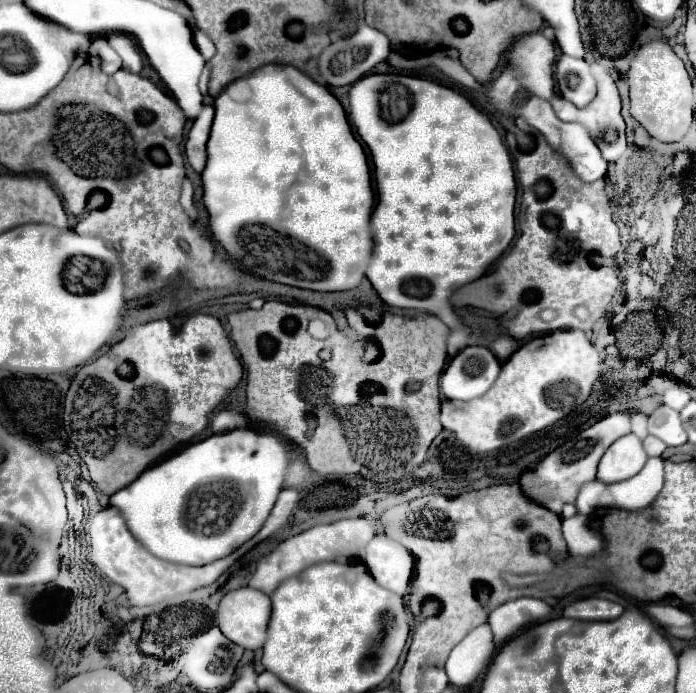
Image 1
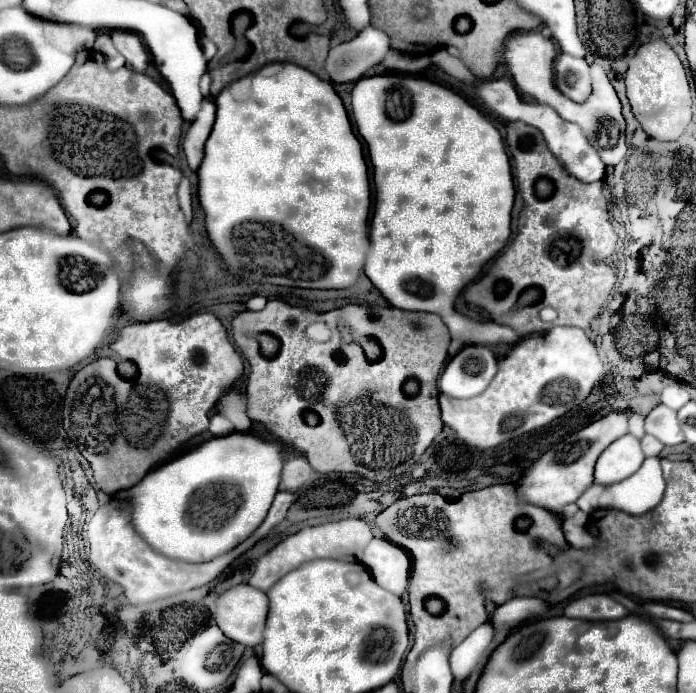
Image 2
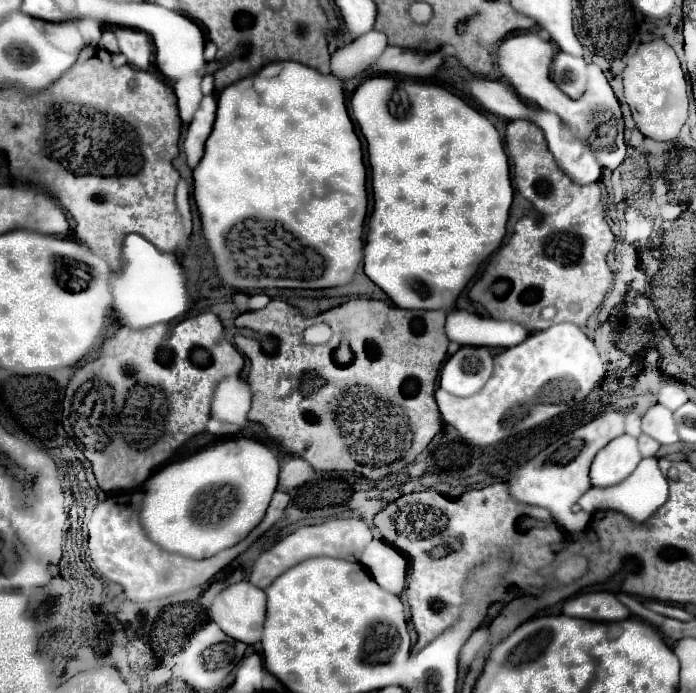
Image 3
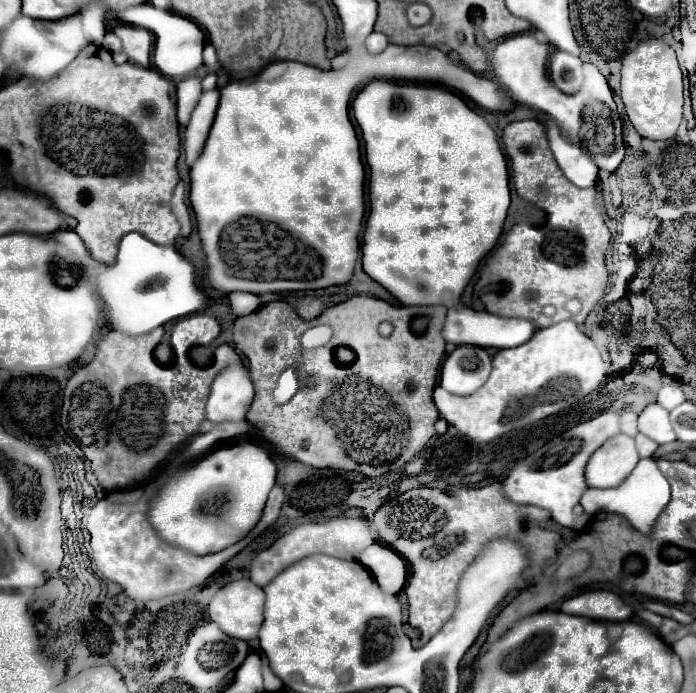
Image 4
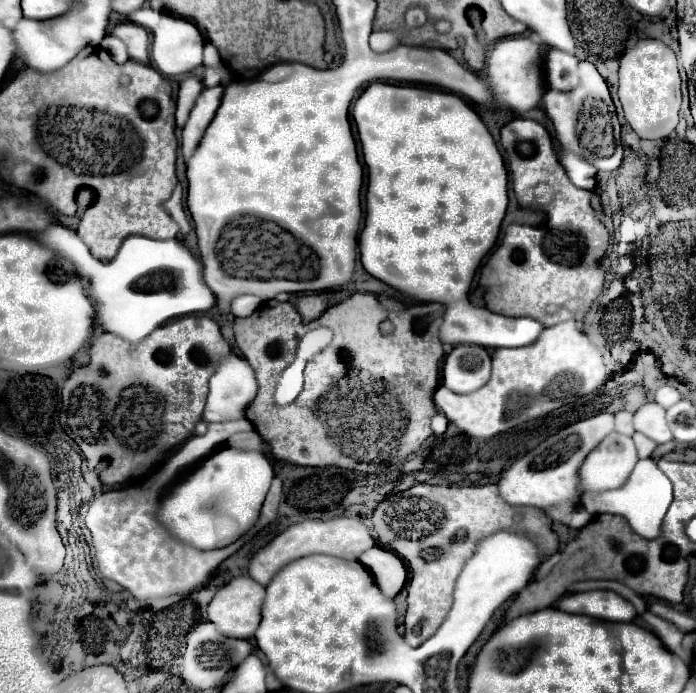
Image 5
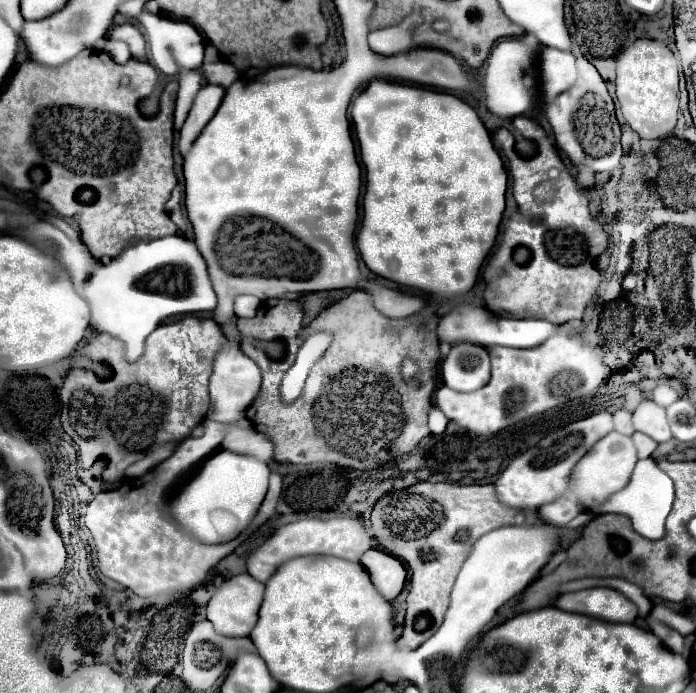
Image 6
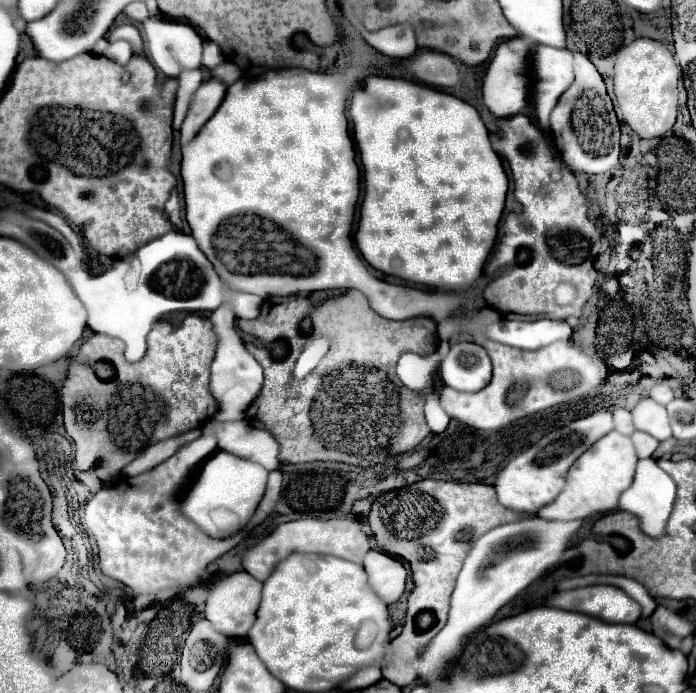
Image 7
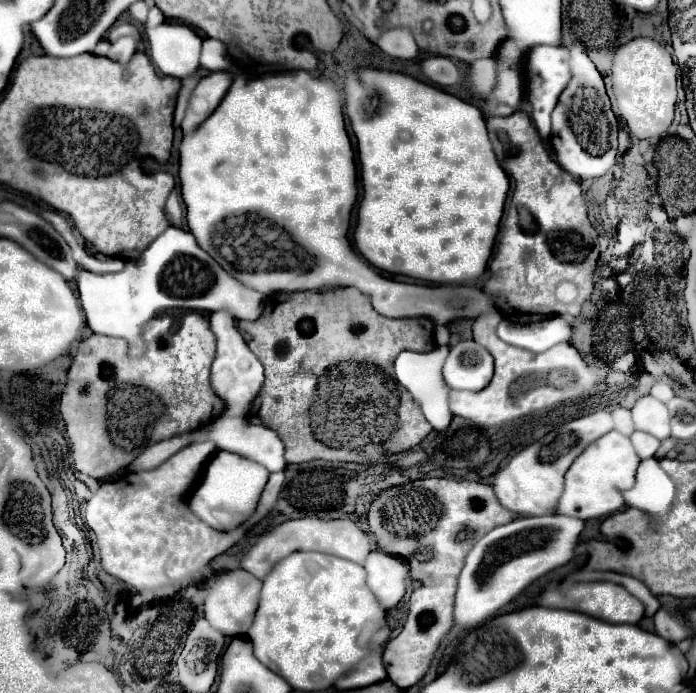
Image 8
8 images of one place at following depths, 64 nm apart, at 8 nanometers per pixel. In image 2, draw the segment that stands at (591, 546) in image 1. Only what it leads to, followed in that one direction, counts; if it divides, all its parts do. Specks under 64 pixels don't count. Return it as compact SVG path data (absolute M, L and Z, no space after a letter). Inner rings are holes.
M564 524L564 536L570 546L574 548L590 548L594 544L594 538L588 534L586 528L574 526L574 524Z

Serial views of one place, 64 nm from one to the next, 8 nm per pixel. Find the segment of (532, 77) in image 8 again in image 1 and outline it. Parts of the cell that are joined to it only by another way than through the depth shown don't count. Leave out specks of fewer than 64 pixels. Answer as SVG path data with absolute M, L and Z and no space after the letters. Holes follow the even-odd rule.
M562 54L556 62L556 82L560 94L578 108L584 108L596 96L596 82L586 60Z

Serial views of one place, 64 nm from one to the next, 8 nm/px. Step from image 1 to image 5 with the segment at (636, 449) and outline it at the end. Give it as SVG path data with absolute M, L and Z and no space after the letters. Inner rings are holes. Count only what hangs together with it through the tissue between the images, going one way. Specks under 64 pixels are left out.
M612 432L580 466L580 494L600 494L620 488L638 462L630 436Z

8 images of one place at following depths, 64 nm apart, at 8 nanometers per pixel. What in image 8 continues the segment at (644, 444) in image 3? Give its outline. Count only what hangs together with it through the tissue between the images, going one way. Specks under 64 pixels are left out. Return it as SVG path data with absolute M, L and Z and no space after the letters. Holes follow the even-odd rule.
M634 432L630 436L630 440L632 440L632 444L634 444L640 458L652 458L656 454L658 446L660 446L660 440L646 434L646 432Z

